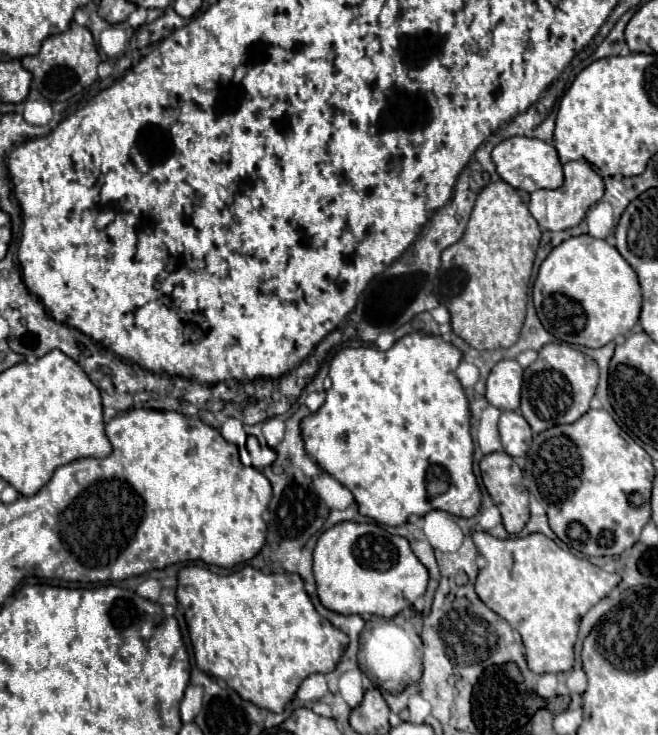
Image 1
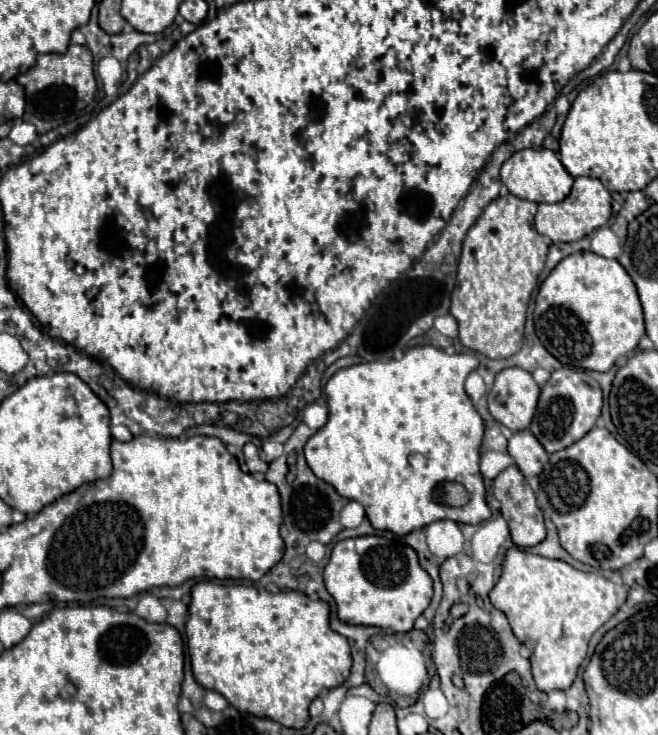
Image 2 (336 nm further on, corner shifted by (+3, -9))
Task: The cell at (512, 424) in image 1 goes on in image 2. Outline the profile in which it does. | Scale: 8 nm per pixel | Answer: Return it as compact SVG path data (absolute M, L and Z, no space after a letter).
M529 429L513 433L513 437L509 439L509 455L515 459L515 465L527 479L537 477L549 459L547 451L543 449L543 445L539 445Z

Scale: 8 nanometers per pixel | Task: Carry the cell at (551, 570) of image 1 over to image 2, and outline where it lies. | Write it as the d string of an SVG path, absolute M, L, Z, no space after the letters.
M517 547L507 551L503 573L491 591L491 603L507 615L515 637L531 649L533 677L545 693L573 685L591 635L617 613L625 599L625 585Z

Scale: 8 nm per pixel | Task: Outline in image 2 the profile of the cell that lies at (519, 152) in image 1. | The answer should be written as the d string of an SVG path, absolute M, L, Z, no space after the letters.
M523 149L513 153L501 167L501 181L515 197L533 201L533 203L557 203L571 193L573 177L567 173L557 153L551 149Z

